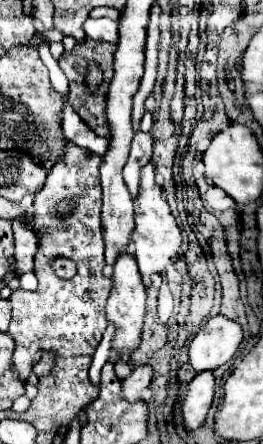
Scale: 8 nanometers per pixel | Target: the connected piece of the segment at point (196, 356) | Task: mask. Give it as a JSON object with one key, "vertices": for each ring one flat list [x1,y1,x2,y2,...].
{"vertices":[[225,316,209,318,189,344,189,364,195,372,215,370,229,362,243,340,241,326]]}

